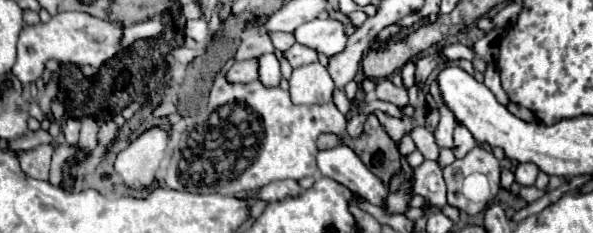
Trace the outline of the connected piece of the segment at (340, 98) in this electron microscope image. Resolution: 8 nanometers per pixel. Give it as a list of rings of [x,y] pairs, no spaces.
[[[336,89],[333,93],[333,99],[337,109],[342,114],[344,115],[347,114],[350,109],[351,103],[349,99],[347,98],[344,90]]]

